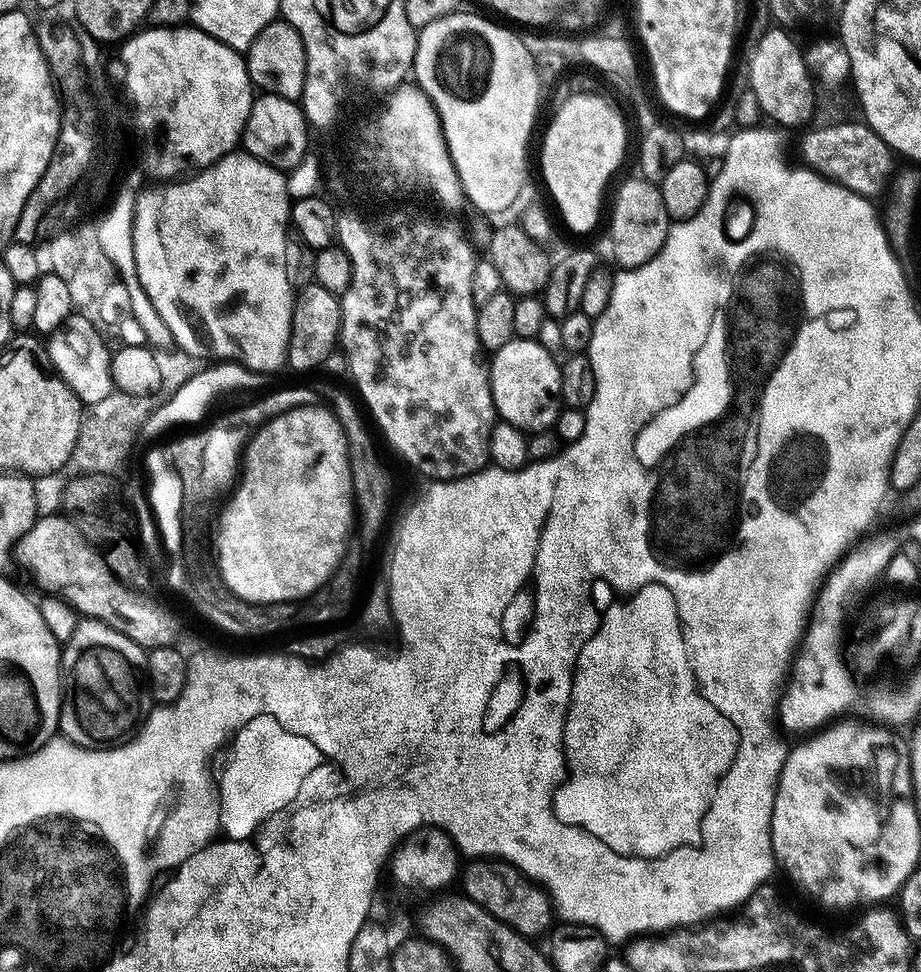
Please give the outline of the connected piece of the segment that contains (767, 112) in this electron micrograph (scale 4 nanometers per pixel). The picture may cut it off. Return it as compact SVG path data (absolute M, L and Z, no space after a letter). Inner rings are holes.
M772 26L754 44L752 58L747 61L749 82L751 92L758 98L760 111L767 119L769 116L776 124L796 128L811 118L816 108L816 96L812 93L814 82L804 65L801 45L796 45L783 31L787 32L783 27Z

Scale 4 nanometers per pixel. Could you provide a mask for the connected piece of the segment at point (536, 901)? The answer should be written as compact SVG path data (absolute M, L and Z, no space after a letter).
M472 858L467 863L459 873L458 884L464 887L461 888L463 895L469 900L522 936L536 938L539 932L549 931L548 923L554 920L554 910L547 892L539 884L529 880L505 860Z

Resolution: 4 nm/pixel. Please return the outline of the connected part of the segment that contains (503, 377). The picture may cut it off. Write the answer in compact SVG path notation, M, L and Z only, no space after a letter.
M513 338L491 353L488 377L496 414L503 423L512 424L525 434L542 432L555 425L562 407L560 364L536 339Z

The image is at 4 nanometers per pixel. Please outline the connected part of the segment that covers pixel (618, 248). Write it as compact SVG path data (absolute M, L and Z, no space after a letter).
M643 178L628 180L616 192L616 201L612 204L612 221L608 224L608 236L612 239L612 256L620 263L621 269L637 268L650 258L654 258L662 250L662 242L666 242L666 234L670 227L670 221L666 214L666 202L662 202L662 194L659 187L653 181Z

